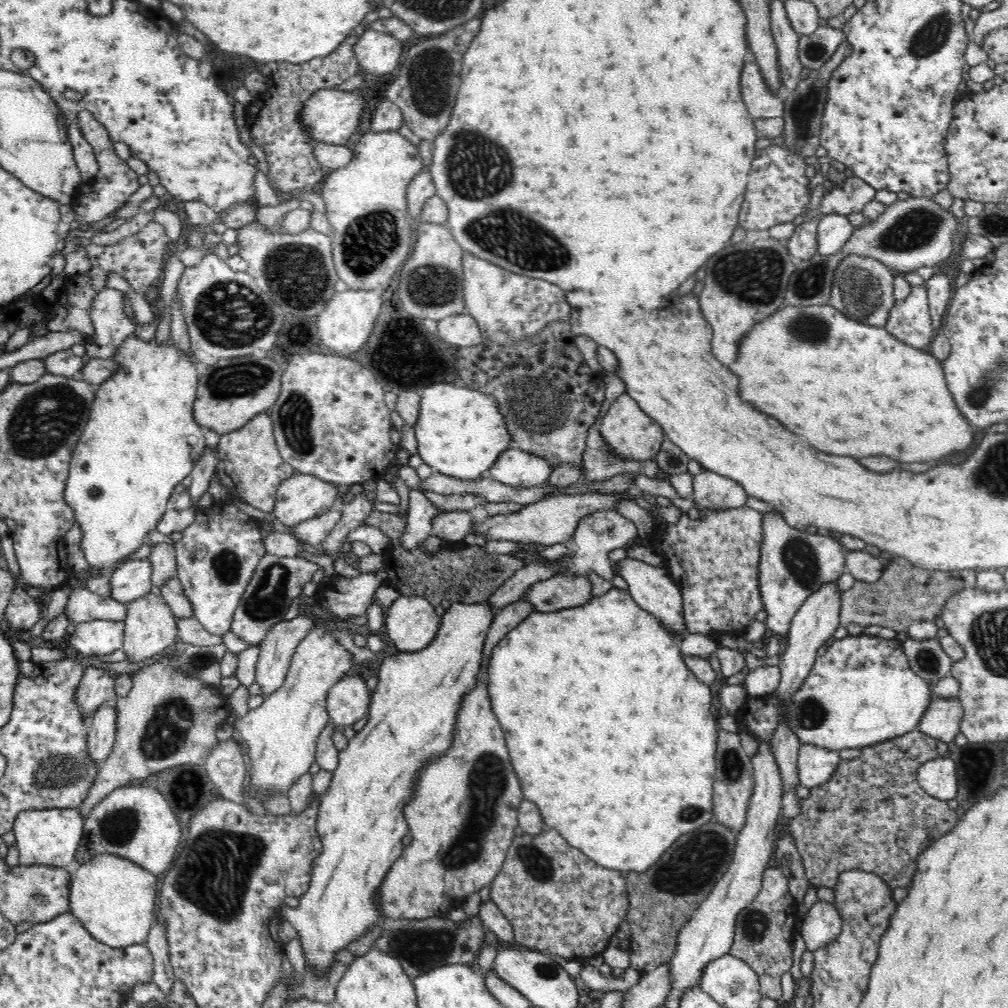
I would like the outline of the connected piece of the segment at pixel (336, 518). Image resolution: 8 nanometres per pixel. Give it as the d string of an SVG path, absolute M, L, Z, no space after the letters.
M335 507L330 509L316 518L310 518L310 520L304 520L296 526L288 526L293 532L294 537L298 542L306 542L308 544L319 546L321 542L327 537L329 532L332 532L332 528L340 522L342 513L340 508Z

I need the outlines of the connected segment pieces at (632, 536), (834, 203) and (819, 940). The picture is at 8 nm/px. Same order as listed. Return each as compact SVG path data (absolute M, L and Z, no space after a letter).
M596 510L578 522L571 541L573 545L572 556L566 558L566 561L561 564L558 573L568 576L596 574L604 580L611 581L615 574L612 572L612 564L608 554L616 548L626 548L626 546L631 548L636 542L636 537L638 537L638 528L634 522L614 510Z
M856 175L846 179L854 179L854 182L846 182L844 188L836 186L832 190L832 194L826 194L822 200L822 208L816 216L820 216L820 214L848 215L853 212L862 212L864 206L874 200L877 190L870 184L865 183Z
M818 899L797 925L801 926L799 933L806 942L806 949L817 952L817 949L836 941L840 936L841 918L834 905Z

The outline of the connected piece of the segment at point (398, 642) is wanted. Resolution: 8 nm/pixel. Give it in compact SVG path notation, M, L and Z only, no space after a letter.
M400 594L386 612L383 636L402 652L416 652L436 636L438 624L440 617L426 599Z

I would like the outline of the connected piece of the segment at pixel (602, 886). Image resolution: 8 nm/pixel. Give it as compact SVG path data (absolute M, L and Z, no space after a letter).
M551 827L544 828L538 835L525 834L515 838L504 858L501 872L491 885L490 898L512 923L514 943L518 942L528 950L548 951L566 960L579 962L596 956L601 958L618 926L626 919L626 912L629 912L629 894L624 876L614 869L608 870L596 864Z

